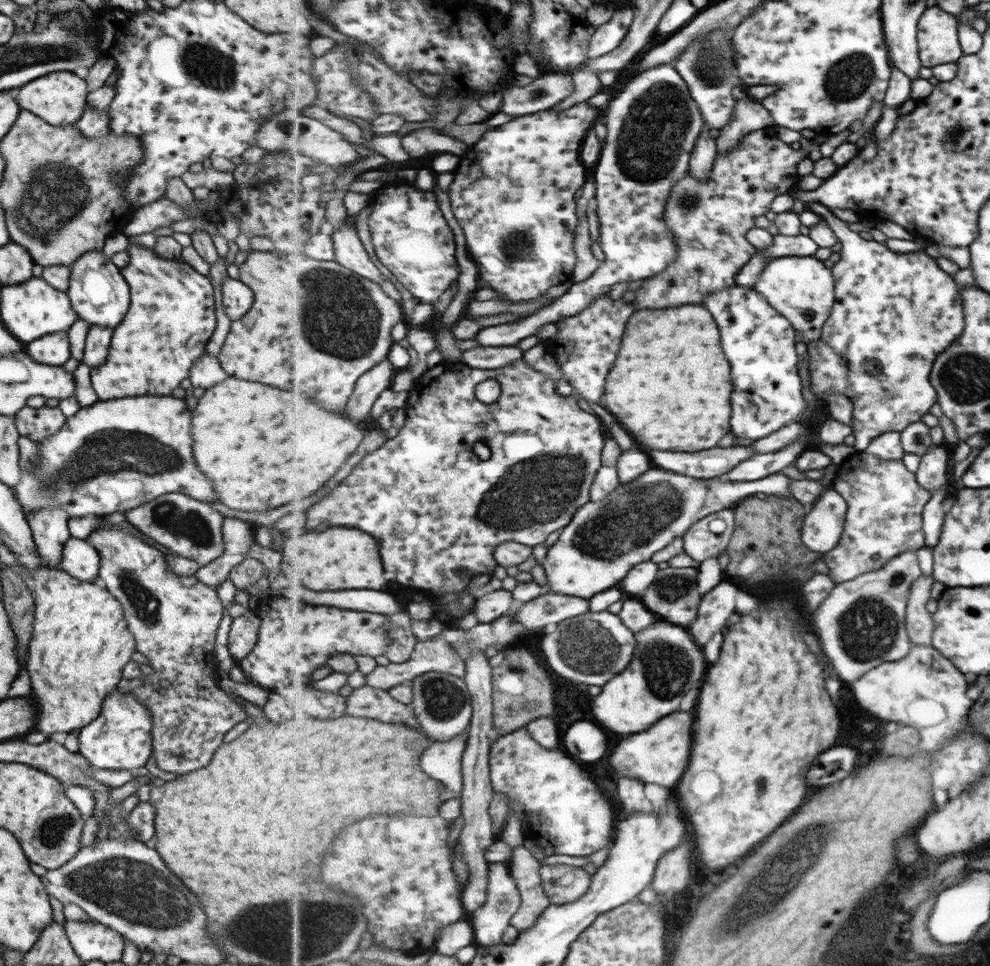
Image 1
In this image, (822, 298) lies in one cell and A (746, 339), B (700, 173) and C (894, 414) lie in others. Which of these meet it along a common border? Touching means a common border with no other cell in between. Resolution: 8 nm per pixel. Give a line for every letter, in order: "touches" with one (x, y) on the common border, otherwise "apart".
A: touches (775, 308)
B: apart
C: touches (834, 302)

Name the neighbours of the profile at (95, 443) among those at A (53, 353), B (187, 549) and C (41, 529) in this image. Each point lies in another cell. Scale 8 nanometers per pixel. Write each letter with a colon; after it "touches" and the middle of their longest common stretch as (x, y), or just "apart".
A: apart
B: touches (164, 493)
C: touches (49, 506)

